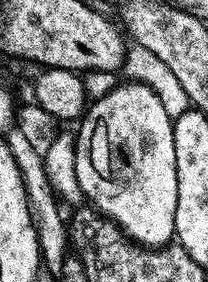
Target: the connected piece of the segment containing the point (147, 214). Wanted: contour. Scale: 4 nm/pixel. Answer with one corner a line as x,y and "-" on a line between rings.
121,81
109,88
108,91
98,94
98,99
88,104
87,110
80,120
79,128
75,131
76,151
75,173
78,175
79,189
82,190
84,198
96,210
100,211
105,218
117,224
126,235
135,243
143,247
163,247
174,238
177,226
175,225
175,209
177,208
177,198
179,197
179,181
177,180
177,166
175,165
175,137
173,136
173,120
169,119
166,110
161,111
161,103
145,91
145,87
133,87
127,81

